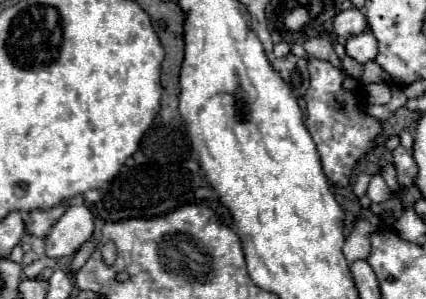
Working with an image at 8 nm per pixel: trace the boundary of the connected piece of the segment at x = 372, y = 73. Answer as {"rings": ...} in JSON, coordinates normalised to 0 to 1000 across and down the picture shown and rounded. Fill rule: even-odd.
{"rings":[[[880,204],[857,211],[857,244],[847,258],[852,278],[894,278],[894,271],[913,271],[908,244],[899,244],[899,231],[890,231],[890,217],[880,217]]]}

